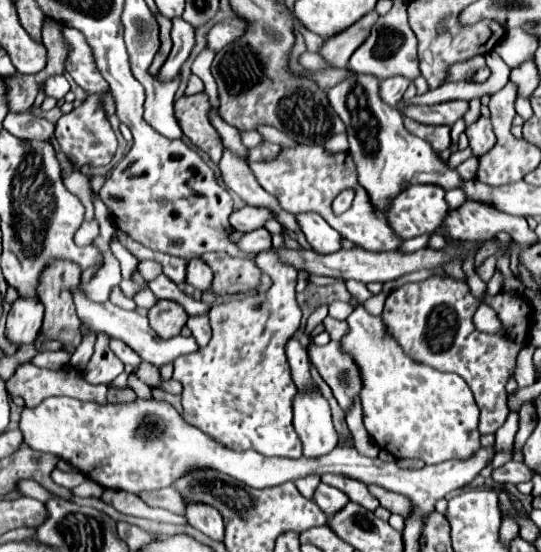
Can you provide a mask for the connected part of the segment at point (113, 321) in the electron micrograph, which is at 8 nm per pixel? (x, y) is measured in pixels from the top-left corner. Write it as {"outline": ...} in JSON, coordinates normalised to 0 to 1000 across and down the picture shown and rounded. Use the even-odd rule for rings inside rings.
{"outline":[[[148,520],[133,524],[133,534],[137,534],[140,567],[144,567],[152,589],[159,592],[159,611],[155,611],[155,618],[148,621],[148,629],[133,639],[133,650],[129,650],[129,661],[140,665],[140,668],[148,668],[148,672],[159,665],[159,658],[163,658],[163,650],[166,650],[166,636],[174,632],[174,614],[177,614],[181,603],[196,603],[196,607],[203,607],[203,611],[211,611],[211,614],[229,618],[229,621],[233,621],[240,632],[248,632],[266,654],[274,654],[274,658],[281,658],[281,661],[288,661],[288,665],[292,665],[292,661],[303,661],[303,658],[314,658],[314,654],[329,650],[333,643],[366,636],[366,625],[362,625],[359,611],[336,611],[336,607],[318,611],[318,614],[299,614],[299,611],[292,611],[292,607],[281,600],[281,592],[274,589],[274,574],[262,574],[262,571],[255,571],[251,563],[222,560],[222,556],[207,553],[203,545],[174,549],[174,545],[166,545],[166,542],[159,538],[159,531],[155,531]]]}

